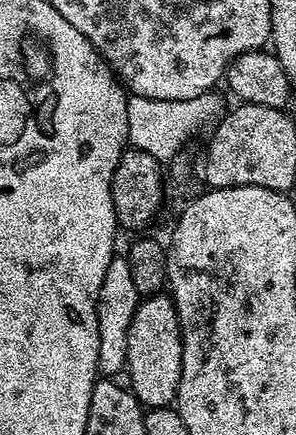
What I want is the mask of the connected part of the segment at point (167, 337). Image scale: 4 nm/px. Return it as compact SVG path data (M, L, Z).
M159 293L147 295L139 302L136 313L132 317L132 325L128 329L128 357L125 374L130 375L128 386L143 408L169 407L178 398L180 373L182 372L182 330L178 314L174 308L174 300L169 294Z

